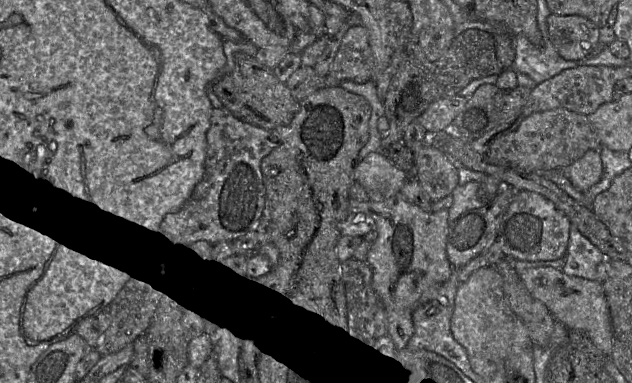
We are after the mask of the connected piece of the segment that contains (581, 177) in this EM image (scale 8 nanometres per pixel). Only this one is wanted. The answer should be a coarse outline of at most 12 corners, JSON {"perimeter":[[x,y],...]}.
{"perimeter":[[599,149],[562,169],[581,192],[603,175]]}

